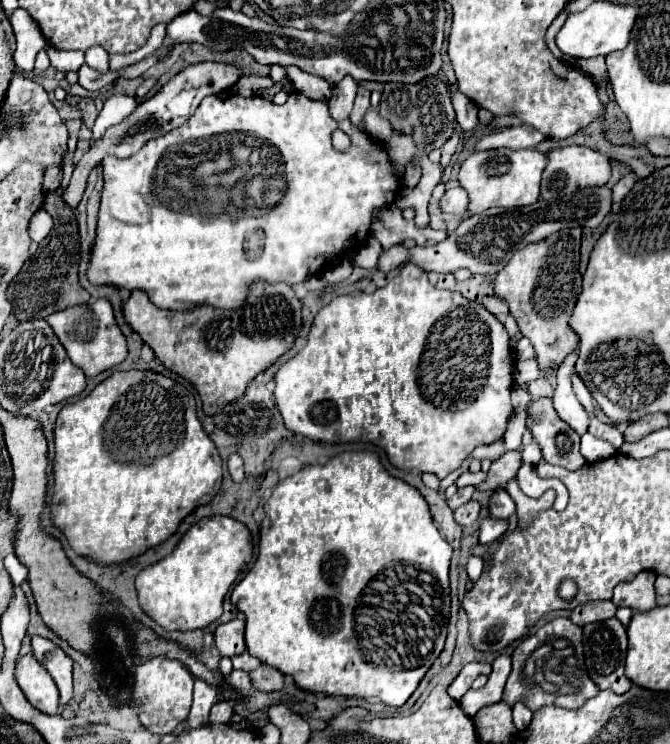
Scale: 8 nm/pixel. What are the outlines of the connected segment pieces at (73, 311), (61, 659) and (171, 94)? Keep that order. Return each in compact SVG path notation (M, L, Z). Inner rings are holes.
M100 298L100 300L88 302L88 304L80 304L80 306L72 306L72 308L54 312L54 314L50 314L46 318L46 322L50 324L50 328L54 330L54 334L58 336L58 340L66 348L70 360L88 378L92 378L92 376L96 376L100 372L106 372L106 370L118 366L128 356L126 338L120 332L118 324L116 324L116 318L114 318L112 304L106 298Z
M34 636L32 650L36 660L52 674L60 690L60 708L64 708L72 698L72 660L50 640Z
M200 62L200 64L188 66L186 70L182 70L166 86L162 86L154 96L150 96L144 102L140 102L138 108L128 118L124 118L120 124L110 126L100 140L92 142L90 150L82 156L82 160L76 166L76 170L72 172L70 184L66 186L66 190L62 194L62 200L66 202L66 206L68 208L76 208L80 204L92 168L98 166L106 154L114 154L114 156L120 156L120 158L128 158L128 156L136 154L150 138L162 136L162 134L178 128L180 124L184 124L184 120L190 118L196 112L198 104L206 96L218 94L218 92L224 92L224 90L232 88L238 82L238 78L240 76L238 76L238 68L236 66L216 64L216 62Z

